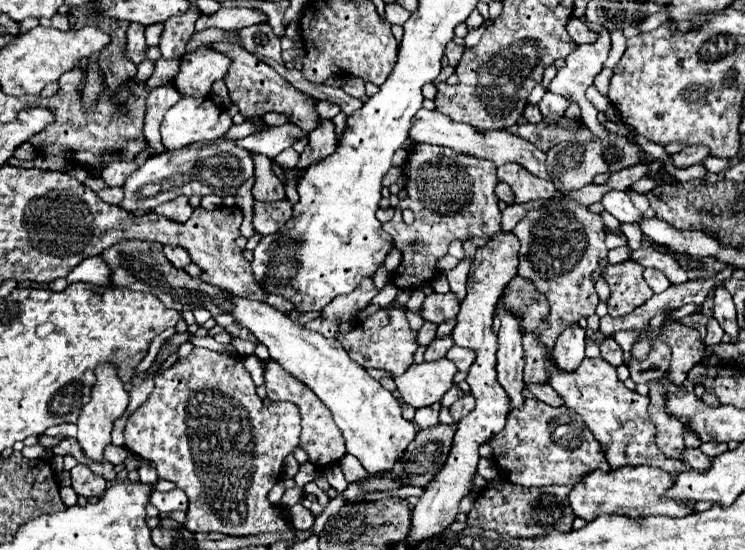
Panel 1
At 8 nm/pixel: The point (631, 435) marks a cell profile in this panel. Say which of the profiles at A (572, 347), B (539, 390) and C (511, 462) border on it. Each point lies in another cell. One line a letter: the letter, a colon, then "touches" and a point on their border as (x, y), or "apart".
A: touches (565, 370)
B: touches (555, 392)
C: touches (591, 433)

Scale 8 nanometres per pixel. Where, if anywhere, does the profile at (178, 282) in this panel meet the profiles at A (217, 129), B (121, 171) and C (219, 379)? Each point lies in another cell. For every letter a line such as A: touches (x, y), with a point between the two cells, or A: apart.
A: apart
B: apart
C: apart

